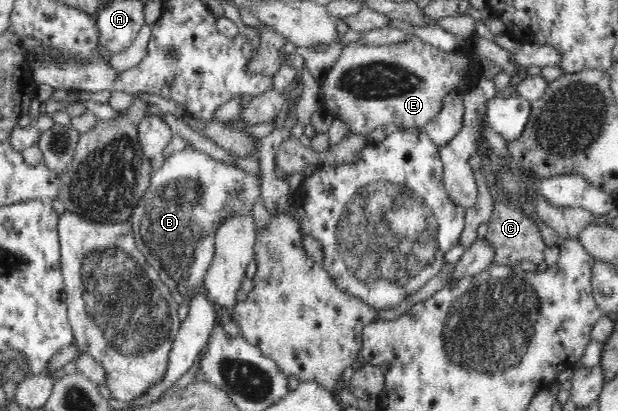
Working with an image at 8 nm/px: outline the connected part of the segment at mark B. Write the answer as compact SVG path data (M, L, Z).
M190 147L162 156L162 159L163 164L151 173L148 189L138 201L138 209L132 213L127 228L132 232L142 255L160 273L160 279L166 283L166 287L172 293L180 291L180 297L188 302L194 285L205 279L210 267L214 253L214 225L218 225L218 218L230 214L231 210L242 210L242 216L250 216L256 201L261 201L262 178L247 173L238 165L226 165Z

